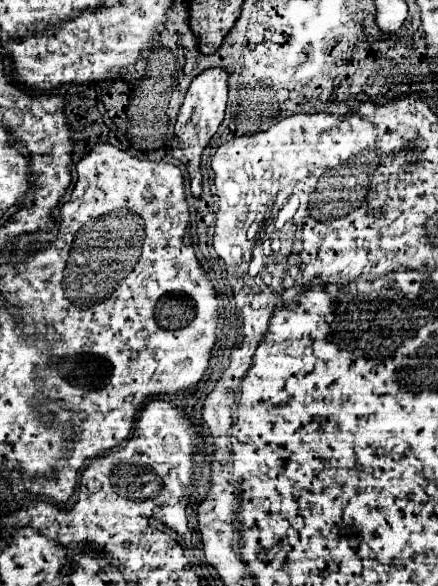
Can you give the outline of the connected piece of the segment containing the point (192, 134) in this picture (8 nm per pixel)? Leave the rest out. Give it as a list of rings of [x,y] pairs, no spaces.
[[[219,66],[207,68],[193,78],[193,82],[187,90],[185,102],[179,108],[179,116],[177,116],[177,124],[175,124],[175,138],[171,142],[171,154],[185,164],[189,178],[191,178],[193,196],[201,196],[199,160],[201,160],[205,146],[209,144],[209,140],[213,138],[213,134],[217,132],[217,128],[219,128],[219,124],[225,116],[227,92],[229,92],[229,72],[227,72],[227,68],[219,68]]]

